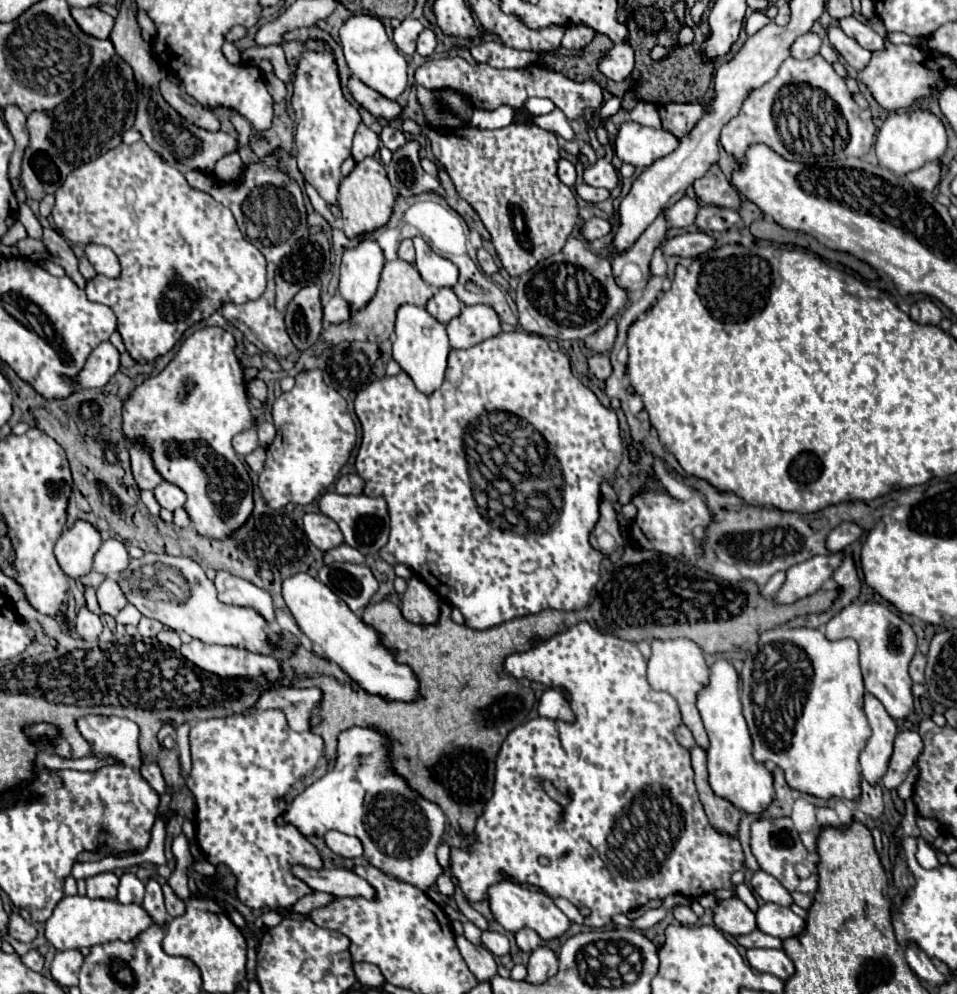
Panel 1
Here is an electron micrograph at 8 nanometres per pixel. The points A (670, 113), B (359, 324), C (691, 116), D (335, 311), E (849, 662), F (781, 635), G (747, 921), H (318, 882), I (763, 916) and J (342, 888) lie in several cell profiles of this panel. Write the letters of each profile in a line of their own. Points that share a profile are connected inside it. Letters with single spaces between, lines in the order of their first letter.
A C
B
D
E F
G
H J
I

